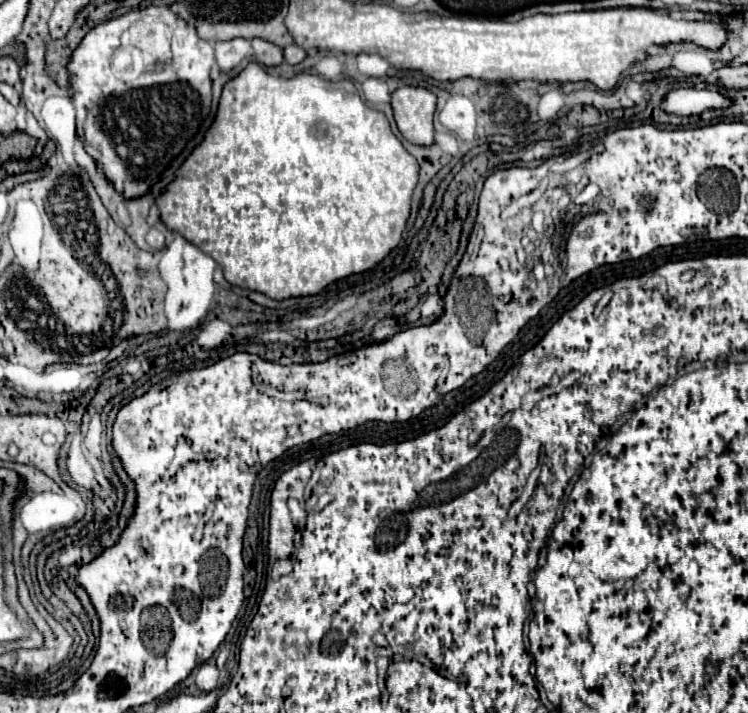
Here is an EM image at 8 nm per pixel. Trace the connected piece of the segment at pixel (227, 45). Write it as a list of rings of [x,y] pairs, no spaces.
[[[236,37],[230,41],[218,41],[218,43],[214,43],[214,49],[216,49],[216,61],[222,71],[234,69],[244,57],[248,57],[252,53],[250,41],[242,39],[242,37]]]

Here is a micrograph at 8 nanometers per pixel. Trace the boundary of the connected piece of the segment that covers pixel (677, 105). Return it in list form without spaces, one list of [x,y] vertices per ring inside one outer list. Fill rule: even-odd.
[[[682,87],[670,91],[662,103],[660,109],[672,115],[698,115],[708,109],[726,109],[732,105],[732,99],[722,95],[718,89],[694,89],[694,87]]]

